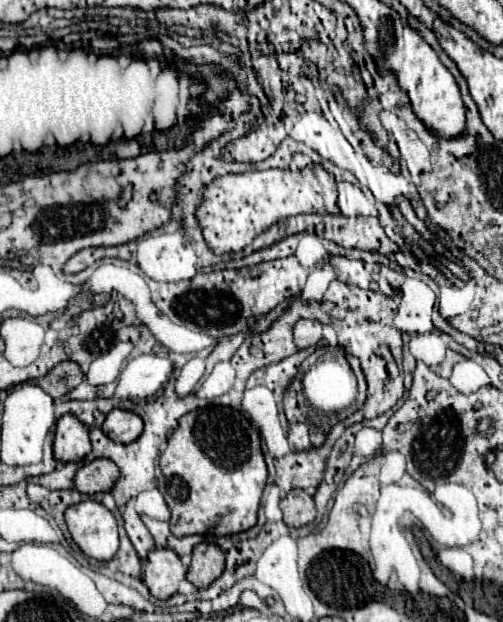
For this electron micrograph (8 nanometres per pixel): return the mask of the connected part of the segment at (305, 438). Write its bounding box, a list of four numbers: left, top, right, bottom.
[288,423,310,451]

